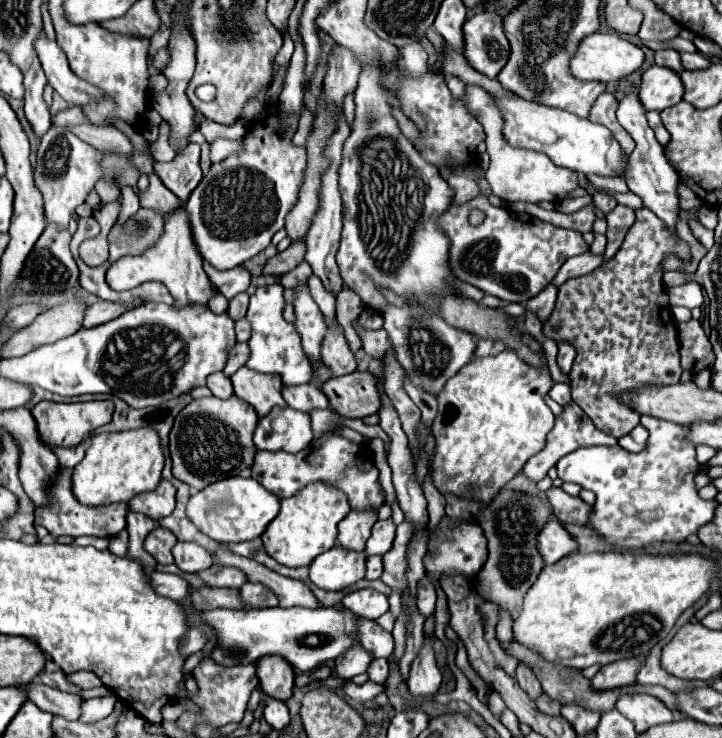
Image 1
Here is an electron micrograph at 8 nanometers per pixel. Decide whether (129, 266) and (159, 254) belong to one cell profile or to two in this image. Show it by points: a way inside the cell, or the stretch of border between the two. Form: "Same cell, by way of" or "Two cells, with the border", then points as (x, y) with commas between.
Same cell, by way of (145, 264)

